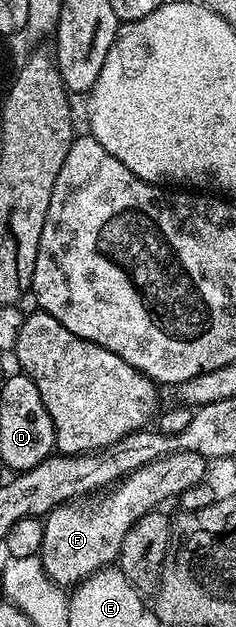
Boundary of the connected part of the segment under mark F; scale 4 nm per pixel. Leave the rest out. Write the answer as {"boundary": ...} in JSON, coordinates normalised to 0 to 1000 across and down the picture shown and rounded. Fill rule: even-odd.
{"boundary":[[[754,719],[653,732],[521,762],[428,799],[394,805],[275,802],[216,812],[182,826],[186,852],[165,890],[208,925],[258,936],[318,936],[386,914],[470,903],[508,887],[517,860],[559,848],[559,836],[648,817],[691,799],[758,794],[886,758],[886,730],[822,719]],[[496,778],[496,780],[492,780]],[[492,780],[492,781],[487,781]],[[458,786],[458,788],[453,788]]]}

